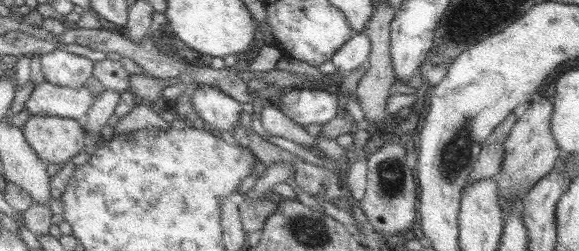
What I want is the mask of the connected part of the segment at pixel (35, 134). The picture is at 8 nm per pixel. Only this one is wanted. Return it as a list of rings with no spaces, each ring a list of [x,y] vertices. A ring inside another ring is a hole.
[[[31,115],[22,128],[25,140],[35,150],[35,154],[45,164],[65,164],[67,161],[81,153],[89,136],[86,134],[82,124],[70,118],[61,118],[49,115]]]

